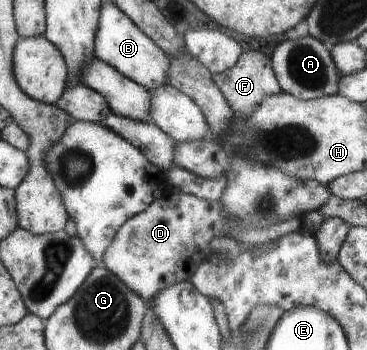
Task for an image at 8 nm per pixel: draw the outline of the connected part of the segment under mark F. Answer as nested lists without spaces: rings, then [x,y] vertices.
[[[249,50],[241,53],[237,63],[227,71],[214,74],[213,81],[227,99],[233,113],[241,117],[249,117],[267,95],[277,95],[282,92],[273,71],[272,59],[261,51]]]

